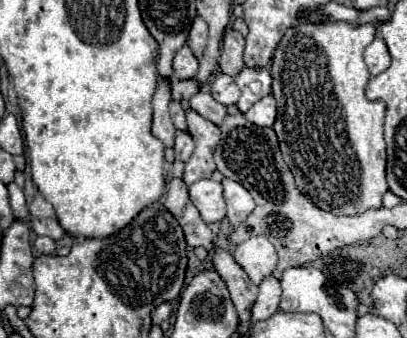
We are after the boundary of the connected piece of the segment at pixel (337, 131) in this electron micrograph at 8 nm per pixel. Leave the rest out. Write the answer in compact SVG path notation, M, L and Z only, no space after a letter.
M301 23L285 31L271 61L273 97L279 107L273 129L281 145L283 161L291 169L299 191L319 209L335 215L357 215L367 209L379 209L383 207L383 195L389 191L385 179L387 155L383 141L385 103L369 101L365 95L371 75L363 61L363 51L375 39L375 33L377 23Z

